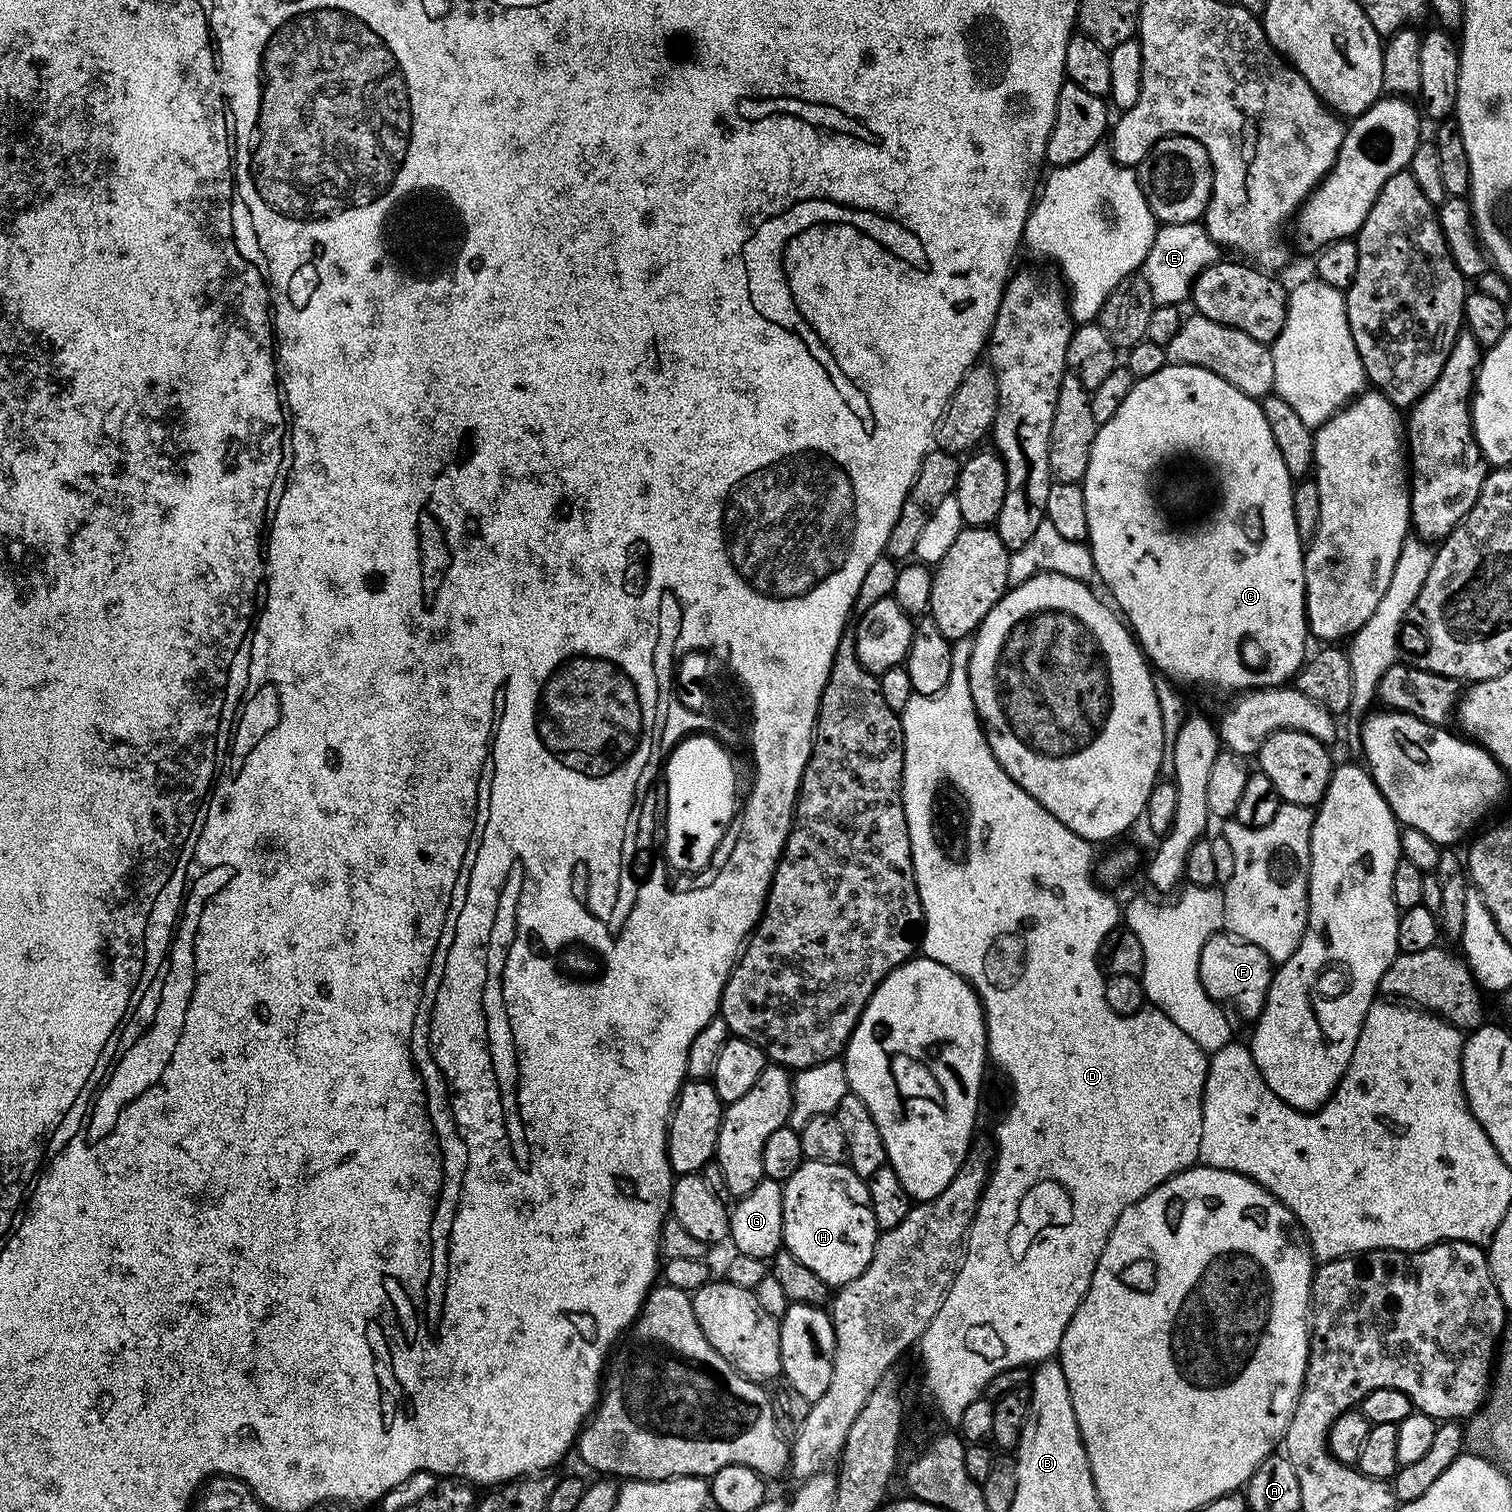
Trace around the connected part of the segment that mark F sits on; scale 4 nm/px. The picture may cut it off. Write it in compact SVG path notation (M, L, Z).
M1224 930L1217 932L1209 938L1206 946L1202 946L1202 958L1198 962L1200 981L1209 998L1221 1006L1227 1006L1233 1013L1236 1011L1248 1022L1255 1022L1262 1014L1268 988L1272 985L1273 971L1272 959L1258 950L1258 946L1240 940Z

